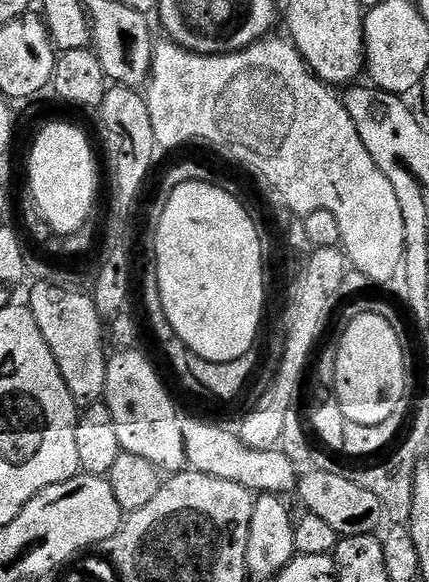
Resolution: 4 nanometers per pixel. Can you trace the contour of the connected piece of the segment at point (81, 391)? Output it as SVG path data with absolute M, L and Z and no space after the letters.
M36 282L29 288L30 311L36 317L44 340L48 340L48 348L52 348L52 356L56 356L60 376L64 376L64 384L68 384L68 392L72 392L75 404L85 408L103 401L108 349L102 343L104 322L91 295L49 282Z

